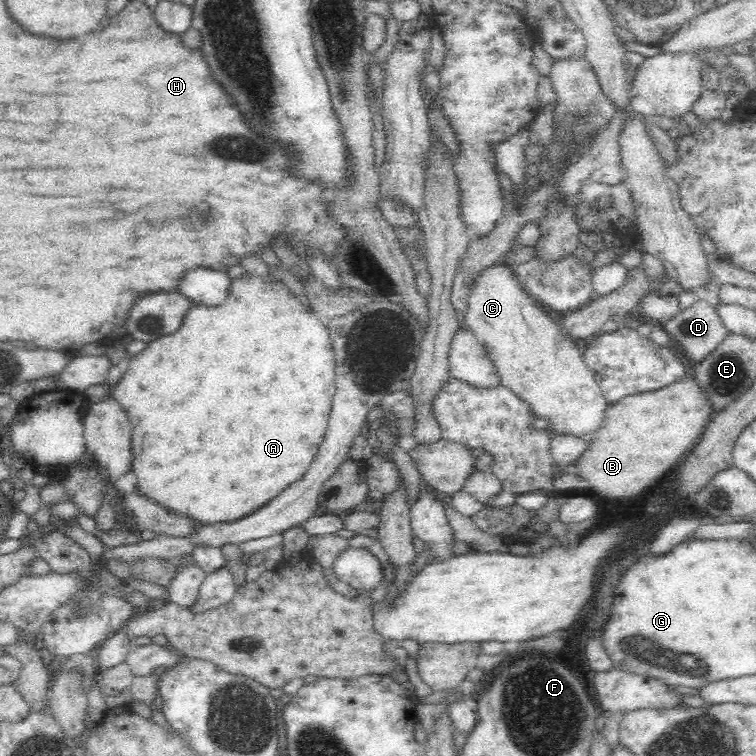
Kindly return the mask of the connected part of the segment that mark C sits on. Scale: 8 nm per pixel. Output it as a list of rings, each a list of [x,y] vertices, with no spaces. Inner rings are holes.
[[[500,262],[485,270],[478,278],[469,296],[464,318],[464,327],[473,333],[495,364],[501,384],[526,403],[534,416],[546,420],[545,430],[556,437],[574,437],[590,444],[593,436],[603,427],[605,412],[610,403],[605,399],[601,384],[596,382],[594,375],[584,364],[580,350],[573,340],[558,329],[558,320],[553,320],[531,302],[508,264]]]

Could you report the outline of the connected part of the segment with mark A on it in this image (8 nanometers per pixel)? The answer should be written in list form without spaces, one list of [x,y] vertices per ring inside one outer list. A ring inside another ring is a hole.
[[[246,274],[241,279],[233,279],[232,291],[230,300],[224,306],[208,307],[198,304],[189,310],[180,329],[149,341],[141,353],[131,358],[127,371],[112,387],[113,397],[128,413],[132,426],[131,470],[136,474],[134,491],[151,502],[151,505],[167,510],[171,518],[179,518],[179,522],[187,522],[187,525],[214,525],[242,520],[268,504],[287,486],[300,480],[316,458],[327,429],[335,393],[335,352],[325,324],[312,318],[310,312],[306,312],[280,281],[266,283]]]

